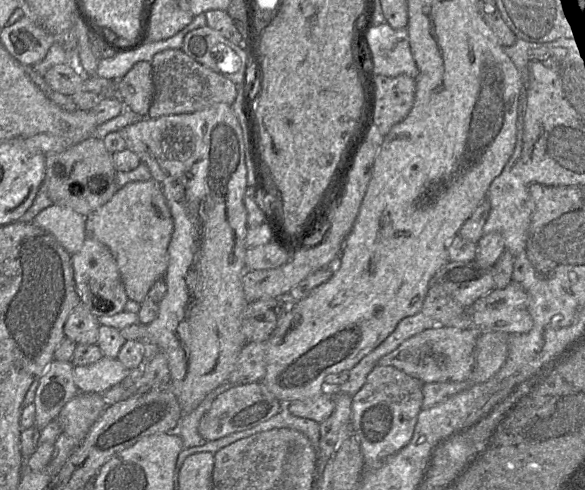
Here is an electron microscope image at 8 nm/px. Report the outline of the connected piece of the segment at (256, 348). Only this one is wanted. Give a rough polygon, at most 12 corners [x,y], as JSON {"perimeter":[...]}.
{"perimeter":[[265,342],[246,343],[227,382],[260,381]]}

